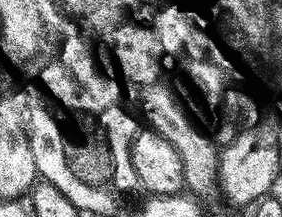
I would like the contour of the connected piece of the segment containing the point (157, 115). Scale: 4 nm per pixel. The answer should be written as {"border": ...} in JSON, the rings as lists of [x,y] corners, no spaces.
{"border":[[[148,82],[143,85],[144,93],[140,96],[140,108],[144,111],[144,120],[151,131],[162,134],[162,138],[166,138],[166,142],[170,142],[170,146],[174,146],[174,150],[178,150],[178,158],[182,158],[182,170],[184,171],[184,182],[187,189],[194,193],[197,197],[205,198],[212,191],[218,188],[218,148],[212,145],[212,140],[199,128],[197,121],[190,115],[187,107],[164,85],[164,82]]]}

